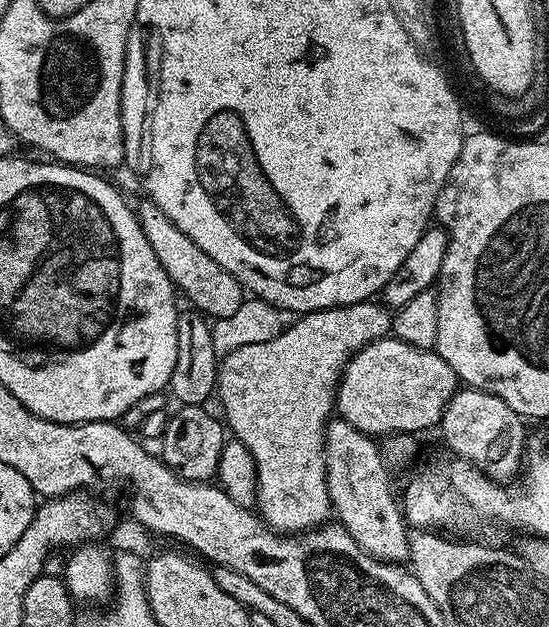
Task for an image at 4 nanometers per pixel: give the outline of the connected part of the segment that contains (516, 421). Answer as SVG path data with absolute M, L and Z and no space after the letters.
M462 386L444 410L440 431L443 442L457 459L480 469L490 480L510 482L523 471L528 451L526 428L522 424L525 424L523 417L518 416L508 402L496 398L496 394Z

